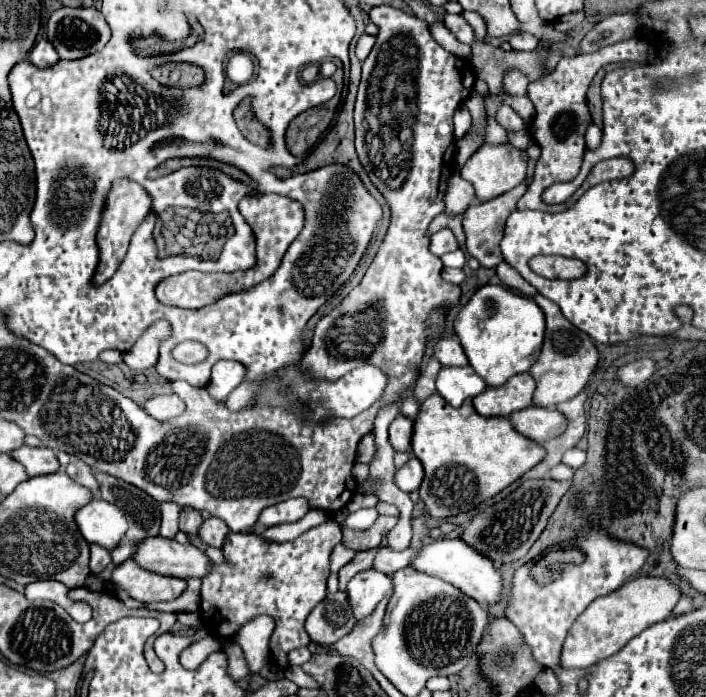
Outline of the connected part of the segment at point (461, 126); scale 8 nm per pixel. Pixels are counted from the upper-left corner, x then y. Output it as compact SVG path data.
M459 106L459 110L455 112L453 120L455 120L455 138L463 138L465 132L467 132L467 128L469 128L469 124L471 124L469 110L465 106Z

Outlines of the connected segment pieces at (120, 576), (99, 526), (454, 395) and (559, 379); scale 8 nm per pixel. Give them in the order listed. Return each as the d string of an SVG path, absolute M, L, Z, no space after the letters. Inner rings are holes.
M133 558L125 560L121 566L117 566L113 570L111 582L123 586L129 592L129 596L139 602L175 600L187 588L185 580L143 570L141 566L137 566L137 562Z
M99 498L77 510L77 526L87 542L107 550L117 548L129 528L123 510Z
M471 366L465 368L443 368L437 378L437 392L455 408L459 408L467 398L475 398L487 388L481 376L475 374Z
M535 294L533 300L539 304L539 308L545 312L545 318L547 318L545 342L543 342L539 360L529 370L531 376L537 382L537 390L533 394L533 402L537 406L543 406L543 408L555 408L557 404L561 404L561 402L565 402L569 398L575 398L585 388L585 384L589 382L589 376L593 374L593 370L597 366L599 352L597 352L593 340L585 332L577 330L561 314L559 306L549 302L549 298L545 298L541 294Z

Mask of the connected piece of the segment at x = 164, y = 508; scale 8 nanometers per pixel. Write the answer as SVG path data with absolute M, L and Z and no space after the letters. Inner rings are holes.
M175 502L161 504L161 536L173 538L179 532L179 514L183 506L177 506Z

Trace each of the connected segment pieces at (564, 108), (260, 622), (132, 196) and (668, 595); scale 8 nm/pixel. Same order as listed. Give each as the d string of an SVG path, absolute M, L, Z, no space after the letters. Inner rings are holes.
M629 38L611 46L605 46L597 52L582 54L575 57L562 58L557 68L547 74L545 78L531 82L527 96L535 104L535 118L531 122L531 134L541 148L541 156L535 166L535 182L529 184L525 196L517 202L519 210L543 210L545 204L541 202L541 192L555 184L555 182L569 182L579 174L583 154L585 154L585 132L591 124L591 112L587 104L587 88L595 76L595 72L607 62L647 62L647 44L639 38Z
M257 616L253 622L247 622L237 630L235 640L243 648L245 658L249 662L249 668L253 674L257 674L265 664L269 664L269 638L273 634L273 618L269 616Z
M121 178L121 180L113 182L111 192L107 196L105 212L103 212L103 222L101 222L99 234L97 234L97 244L99 244L99 250L101 250L101 260L99 260L97 278L95 278L97 284L103 284L105 280L109 280L113 276L113 272L117 270L121 260L125 258L131 234L135 232L139 222L149 214L149 210L151 210L151 198L137 182L131 182L127 178Z
M645 576L629 580L615 592L597 598L587 606L587 610L575 620L573 628L569 630L561 652L561 668L589 668L599 660L609 658L611 654L621 650L633 636L665 620L679 598L679 588L669 584L669 580Z

